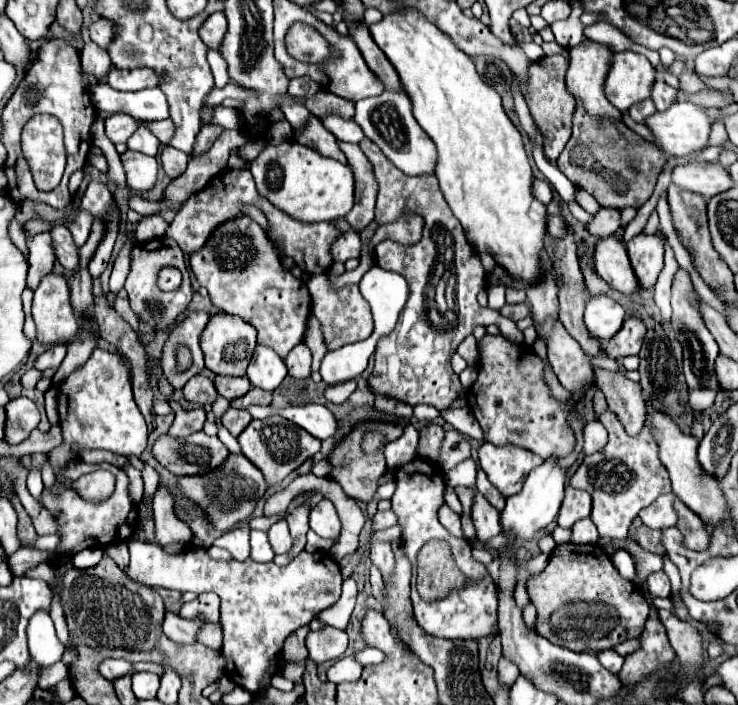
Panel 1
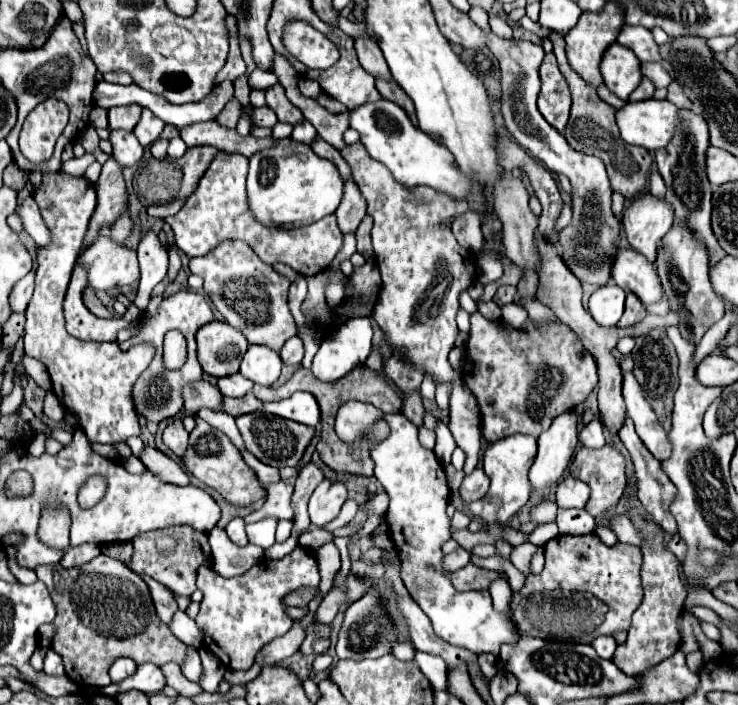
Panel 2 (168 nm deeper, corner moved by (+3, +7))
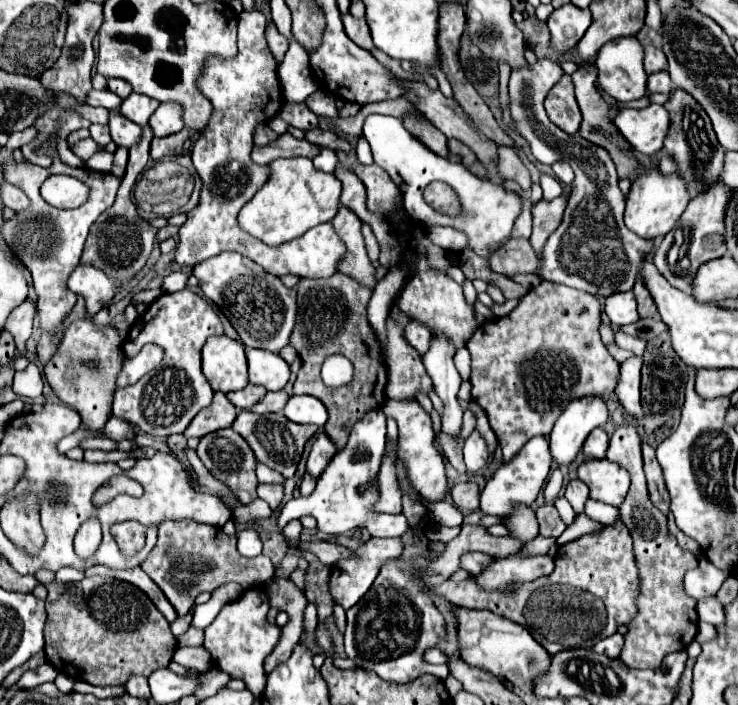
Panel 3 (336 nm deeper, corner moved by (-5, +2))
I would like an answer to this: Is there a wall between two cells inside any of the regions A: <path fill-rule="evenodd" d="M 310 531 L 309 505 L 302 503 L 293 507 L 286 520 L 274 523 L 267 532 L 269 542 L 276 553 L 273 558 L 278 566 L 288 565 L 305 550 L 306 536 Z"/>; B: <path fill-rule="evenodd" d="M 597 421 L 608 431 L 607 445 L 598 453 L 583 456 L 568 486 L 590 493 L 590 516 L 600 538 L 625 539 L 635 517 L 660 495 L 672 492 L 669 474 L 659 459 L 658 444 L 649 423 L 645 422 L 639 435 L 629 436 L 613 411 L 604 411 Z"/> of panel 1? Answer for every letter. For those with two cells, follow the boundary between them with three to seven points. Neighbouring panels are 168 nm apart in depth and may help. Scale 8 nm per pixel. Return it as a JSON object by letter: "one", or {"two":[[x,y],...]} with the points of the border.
{"A":{"two":[[286,520],[285,522],[292,539],[292,547],[287,552],[276,554]]},"B":"one"}

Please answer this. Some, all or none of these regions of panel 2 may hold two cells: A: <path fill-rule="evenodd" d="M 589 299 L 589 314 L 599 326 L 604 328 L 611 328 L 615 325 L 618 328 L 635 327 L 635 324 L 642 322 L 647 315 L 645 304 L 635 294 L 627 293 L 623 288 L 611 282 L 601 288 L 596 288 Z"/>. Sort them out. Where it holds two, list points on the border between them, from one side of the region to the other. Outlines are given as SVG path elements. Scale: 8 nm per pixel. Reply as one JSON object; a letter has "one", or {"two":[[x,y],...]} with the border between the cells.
{"A":{"two":[[627,293],[624,298],[623,311],[616,324]]}}

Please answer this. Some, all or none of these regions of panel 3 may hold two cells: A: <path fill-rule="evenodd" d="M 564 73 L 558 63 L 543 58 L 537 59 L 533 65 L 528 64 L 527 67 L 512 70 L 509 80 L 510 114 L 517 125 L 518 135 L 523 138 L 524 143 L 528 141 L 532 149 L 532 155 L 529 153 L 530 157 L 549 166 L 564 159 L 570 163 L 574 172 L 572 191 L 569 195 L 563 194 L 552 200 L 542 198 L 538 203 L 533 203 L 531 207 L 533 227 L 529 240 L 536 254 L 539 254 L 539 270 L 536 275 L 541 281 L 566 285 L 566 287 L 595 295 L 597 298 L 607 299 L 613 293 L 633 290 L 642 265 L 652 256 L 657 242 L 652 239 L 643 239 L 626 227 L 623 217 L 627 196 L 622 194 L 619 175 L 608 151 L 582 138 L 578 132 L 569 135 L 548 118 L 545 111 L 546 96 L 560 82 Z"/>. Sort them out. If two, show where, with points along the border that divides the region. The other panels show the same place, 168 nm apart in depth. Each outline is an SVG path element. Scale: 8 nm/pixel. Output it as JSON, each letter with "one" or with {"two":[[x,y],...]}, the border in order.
{"A":{"two":[[567,195],[561,219],[547,237],[540,250],[540,254]]}}

